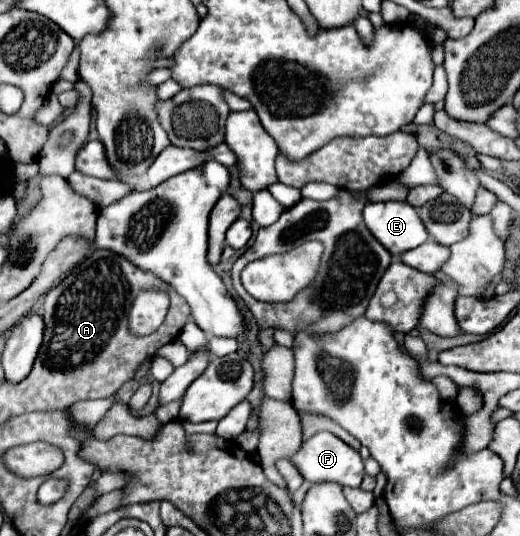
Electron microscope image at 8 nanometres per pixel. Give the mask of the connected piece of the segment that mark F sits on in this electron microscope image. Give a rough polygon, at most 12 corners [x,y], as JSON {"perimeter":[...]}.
{"perimeter":[[329,431],[305,439],[291,463],[305,481],[359,487],[361,455]]}

